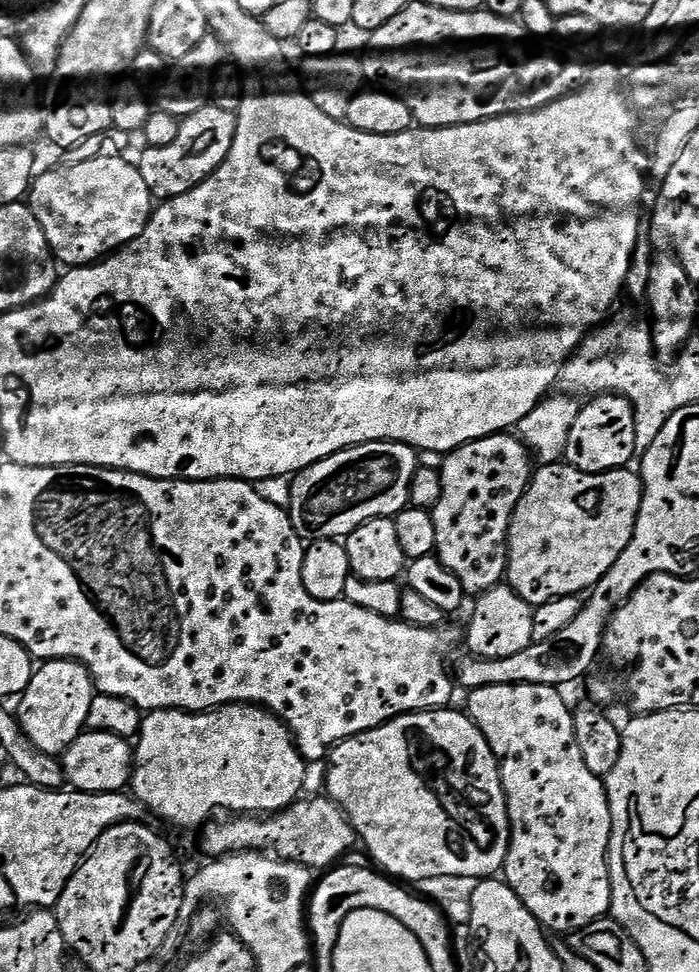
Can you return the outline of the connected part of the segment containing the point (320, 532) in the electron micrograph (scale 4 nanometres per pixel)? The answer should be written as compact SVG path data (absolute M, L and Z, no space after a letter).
M393 440L366 442L342 450L330 458L322 458L322 462L302 470L292 477L290 515L294 530L304 542L340 540L347 538L351 532L358 530L358 526L362 526L366 522L377 520L383 516L394 518L402 509L409 507L410 486L414 482L417 467L417 449L411 448L409 444L399 444Z

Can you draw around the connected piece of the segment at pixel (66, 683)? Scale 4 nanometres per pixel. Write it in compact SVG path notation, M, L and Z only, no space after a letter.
M46 660L33 671L30 686L19 697L18 719L26 738L47 756L59 757L85 731L90 702L97 695L92 675L77 660Z

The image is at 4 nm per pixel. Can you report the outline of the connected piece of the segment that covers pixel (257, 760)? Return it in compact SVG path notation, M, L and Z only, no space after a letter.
M226 704L222 708L213 708L211 712L162 708L149 711L143 717L139 737L134 744L130 792L151 815L153 812L161 816L176 828L199 829L213 819L215 808L229 808L232 814L283 812L301 799L304 767L306 761L296 749L292 731L266 708L254 704Z

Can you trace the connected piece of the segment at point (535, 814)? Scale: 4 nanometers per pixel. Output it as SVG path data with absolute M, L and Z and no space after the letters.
M503 684L502 686L486 686L474 688L467 693L467 715L478 726L480 733L486 738L490 750L496 756L500 764L500 777L504 787L504 796L508 799L508 821L512 827L512 840L508 843L508 853L504 859L502 879L509 884L518 894L518 898L534 914L534 918L540 921L540 927L552 934L569 934L568 932L583 933L596 920L605 919L612 911L612 883L610 882L610 870L608 869L608 847L612 837L612 815L610 814L610 802L608 791L604 789L604 780L601 777L590 774L586 761L582 758L582 750L578 750L578 742L574 734L574 722L572 721L573 709L568 708L564 701L563 691L560 688L550 686L538 686L537 684Z

